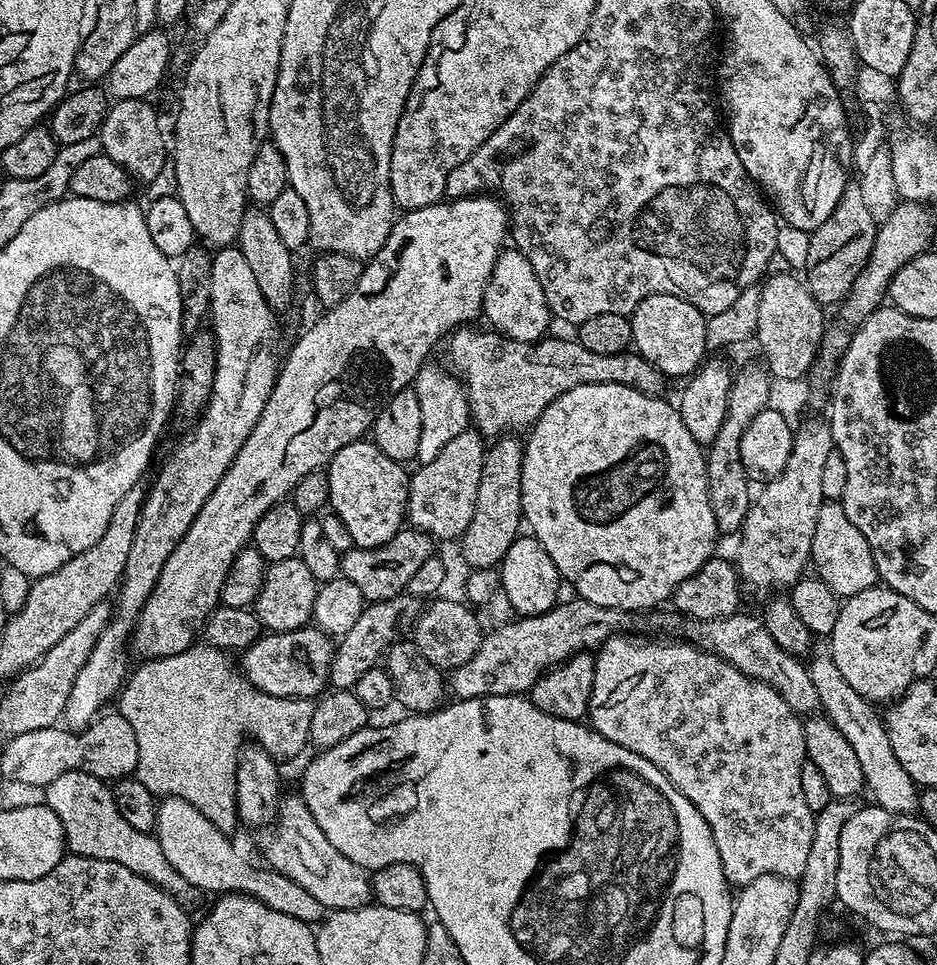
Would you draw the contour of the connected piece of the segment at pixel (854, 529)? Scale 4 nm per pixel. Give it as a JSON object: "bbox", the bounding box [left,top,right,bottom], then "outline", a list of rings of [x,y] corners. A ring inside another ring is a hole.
{"bbox":[811,502,878,598],"outline":[[[825,502],[822,510],[818,510],[818,526],[814,526],[814,542],[812,543],[811,567],[816,567],[815,575],[834,594],[847,598],[854,594],[862,594],[862,590],[877,587],[878,577],[874,558],[866,538],[862,538],[862,530],[846,518],[843,503]]]}

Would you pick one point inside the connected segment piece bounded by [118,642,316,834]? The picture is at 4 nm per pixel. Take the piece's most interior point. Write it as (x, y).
(190, 711)

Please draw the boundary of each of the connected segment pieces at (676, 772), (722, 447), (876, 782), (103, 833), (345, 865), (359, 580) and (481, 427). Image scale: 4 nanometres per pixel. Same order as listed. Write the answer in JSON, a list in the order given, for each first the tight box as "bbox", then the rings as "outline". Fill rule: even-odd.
[{"bbox":[587,634,816,886],"outline":[[[621,634],[612,636],[606,643],[600,645],[595,653],[596,669],[594,670],[594,690],[590,690],[590,706],[587,719],[591,727],[598,734],[610,738],[610,742],[618,742],[618,746],[626,746],[626,750],[634,750],[646,762],[654,762],[666,778],[680,793],[706,818],[710,826],[710,834],[714,834],[714,846],[718,846],[718,858],[722,858],[722,870],[726,874],[729,885],[743,886],[754,882],[754,878],[762,878],[764,874],[785,876],[796,880],[802,870],[806,870],[806,857],[810,855],[810,842],[814,842],[814,822],[816,817],[806,806],[806,797],[802,794],[802,766],[806,763],[804,754],[804,725],[801,717],[790,706],[786,706],[784,699],[762,682],[742,674],[730,662],[710,654],[691,642],[680,638],[644,638],[639,640],[636,634]]]},{"bbox":[706,363,774,533],"outline":[[[763,363],[748,364],[739,373],[733,375],[730,394],[728,395],[728,413],[722,422],[722,430],[718,430],[714,442],[707,445],[706,478],[710,490],[710,506],[714,506],[714,522],[717,533],[739,533],[744,525],[746,514],[754,499],[754,488],[748,485],[750,474],[742,466],[742,434],[746,434],[746,426],[754,422],[754,414],[769,407],[768,395],[772,392],[774,380]]]},{"bbox":[807,647,918,814],"outline":[[[813,647],[810,659],[807,661],[810,682],[814,682],[814,690],[818,693],[818,702],[823,715],[834,726],[838,726],[839,732],[850,742],[854,754],[862,765],[864,775],[864,787],[867,795],[872,795],[871,803],[882,810],[890,810],[897,814],[912,814],[918,808],[918,786],[902,770],[902,762],[898,762],[894,754],[894,746],[890,746],[890,734],[884,725],[883,715],[878,711],[873,701],[862,698],[850,682],[838,671],[834,663],[831,647]]]},{"bbox":[44,769,192,900],"outline":[[[80,769],[67,771],[47,785],[44,795],[44,802],[58,814],[59,821],[62,822],[65,845],[73,855],[118,862],[179,900],[186,900],[192,893],[189,882],[166,859],[155,835],[127,824],[126,818],[119,813],[118,806],[114,803],[111,787],[105,781]]]},{"bbox":[260,795,373,911],"outline":[[[285,795],[274,823],[265,832],[268,833],[260,840],[263,863],[302,886],[311,897],[318,898],[324,909],[346,911],[370,904],[373,895],[369,869],[350,862],[350,858],[341,854],[330,838],[322,834],[322,826],[318,826],[310,814],[310,806],[306,806],[303,796]]]},{"bbox":[340,527,434,602],"outline":[[[414,527],[401,528],[390,542],[382,542],[377,548],[353,547],[349,552],[343,553],[340,558],[340,576],[354,582],[358,590],[362,590],[365,601],[375,602],[389,600],[401,595],[407,589],[410,578],[434,554],[434,541],[431,536],[419,532]]]},{"bbox":[443,336,666,438],"outline":[[[448,336],[446,343],[443,345],[444,356],[453,364],[451,367],[464,368],[459,370],[458,375],[468,394],[468,411],[470,413],[471,423],[474,425],[475,431],[479,432],[485,438],[499,438],[505,434],[516,434],[523,430],[531,429],[532,425],[536,423],[537,418],[546,410],[546,406],[550,406],[550,402],[554,402],[554,398],[558,398],[562,394],[566,394],[566,390],[574,390],[574,386],[582,386],[583,384],[625,384],[639,392],[645,392],[648,396],[655,396],[663,393],[664,384],[666,384],[666,377],[653,366],[648,364],[641,358],[639,352],[629,350],[627,352],[619,352],[618,354],[594,354],[594,350],[586,350],[586,346],[580,344],[579,339],[572,338],[572,340],[552,340],[553,338],[545,338],[535,344],[532,344],[532,380],[508,380],[508,364],[496,364],[496,348],[476,348],[476,340],[454,340]]]}]

